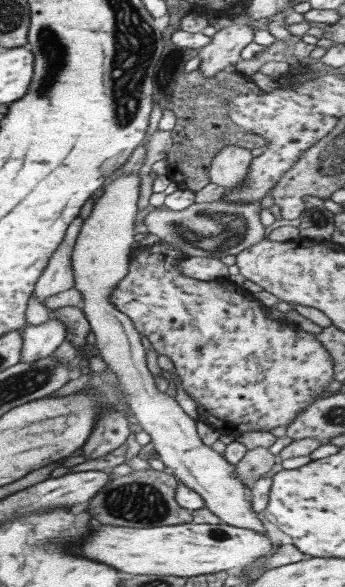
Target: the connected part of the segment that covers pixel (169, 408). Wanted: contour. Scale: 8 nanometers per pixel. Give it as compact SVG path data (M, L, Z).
M137 174L119 176L105 187L103 195L93 204L93 209L91 209L89 216L80 227L71 253L74 289L82 296L82 303L79 307L82 307L81 311L95 337L95 347L98 354L109 369L115 373L119 388L125 390L127 406L143 429L142 431L151 438L149 445L151 445L153 451L157 452L158 459L161 460L164 467L173 469L174 477L181 484L197 492L197 495L203 499L204 507L215 514L223 524L251 529L251 531L257 531L257 533L265 533L263 524L259 520L259 513L255 512L249 501L245 500L245 484L233 474L235 473L233 464L227 462L223 456L211 449L210 446L204 445L199 439L199 435L197 435L196 420L189 418L175 400L155 388L152 375L145 366L145 350L143 350L140 341L140 334L133 327L129 317L123 315L121 311L115 310L114 306L108 301L109 293L114 289L114 285L127 273L128 261L133 253L130 247L131 243L134 242L133 236L136 233L133 223L140 219L136 207L139 194L138 186Z

